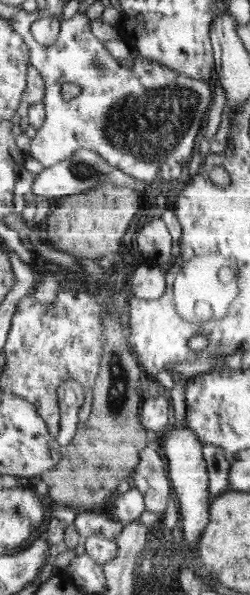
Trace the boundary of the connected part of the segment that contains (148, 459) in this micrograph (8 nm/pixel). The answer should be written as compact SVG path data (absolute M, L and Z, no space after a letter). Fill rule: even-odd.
M147 446L141 450L140 462L130 478L131 486L137 487L145 497L146 511L162 516L169 505L172 483L168 460Z

